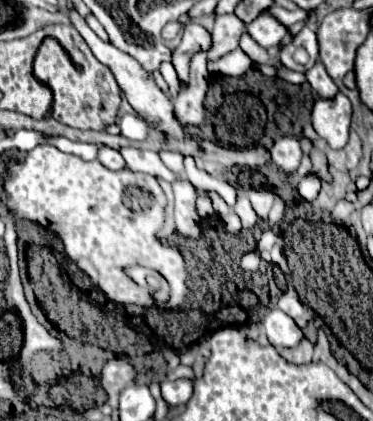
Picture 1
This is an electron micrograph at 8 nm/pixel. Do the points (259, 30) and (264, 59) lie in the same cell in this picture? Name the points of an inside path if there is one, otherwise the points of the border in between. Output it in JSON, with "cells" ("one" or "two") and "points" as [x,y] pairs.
{"cells":"two","points":[[247,33],[261,47],[264,47],[267,50]]}

